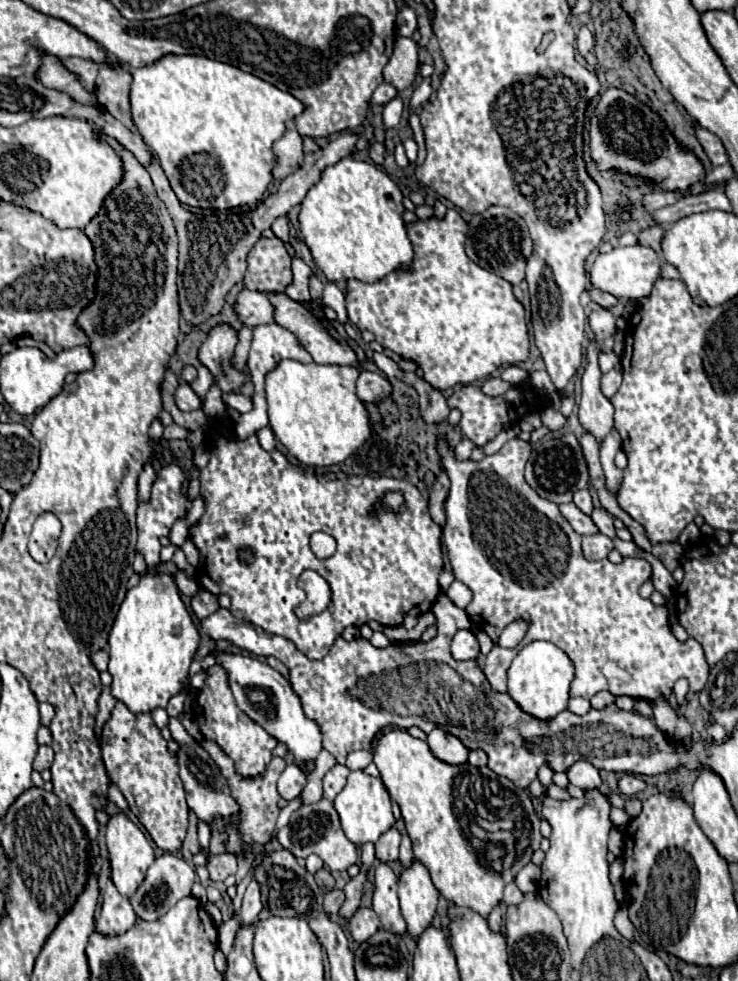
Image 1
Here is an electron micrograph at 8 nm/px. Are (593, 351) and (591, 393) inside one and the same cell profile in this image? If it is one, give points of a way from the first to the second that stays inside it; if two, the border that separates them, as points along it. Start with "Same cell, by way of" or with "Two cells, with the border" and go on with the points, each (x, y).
Same cell, by way of (592, 372)

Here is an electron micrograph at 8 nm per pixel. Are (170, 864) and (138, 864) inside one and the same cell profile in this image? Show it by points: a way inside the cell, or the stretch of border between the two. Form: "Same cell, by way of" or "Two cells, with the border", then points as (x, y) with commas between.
Two cells, with the border (129, 898), (136, 893), (138, 887), (144, 882), (146, 871), (155, 861), (155, 858)

